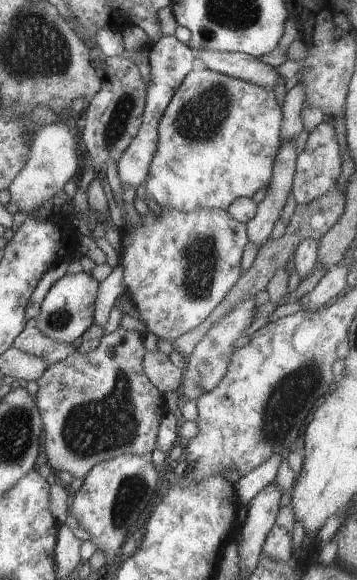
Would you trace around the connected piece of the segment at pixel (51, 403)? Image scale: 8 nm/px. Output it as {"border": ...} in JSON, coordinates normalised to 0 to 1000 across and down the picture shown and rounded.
{"border":[[[331,566],[291,579],[266,603],[241,610],[207,603],[182,621],[134,629],[101,655],[112,671],[95,686],[120,733],[123,783],[151,814],[185,812],[202,822],[235,826],[280,797],[350,781],[420,788],[434,776],[448,731],[471,709],[457,679],[403,643],[401,586],[403,579],[381,569]]]}

